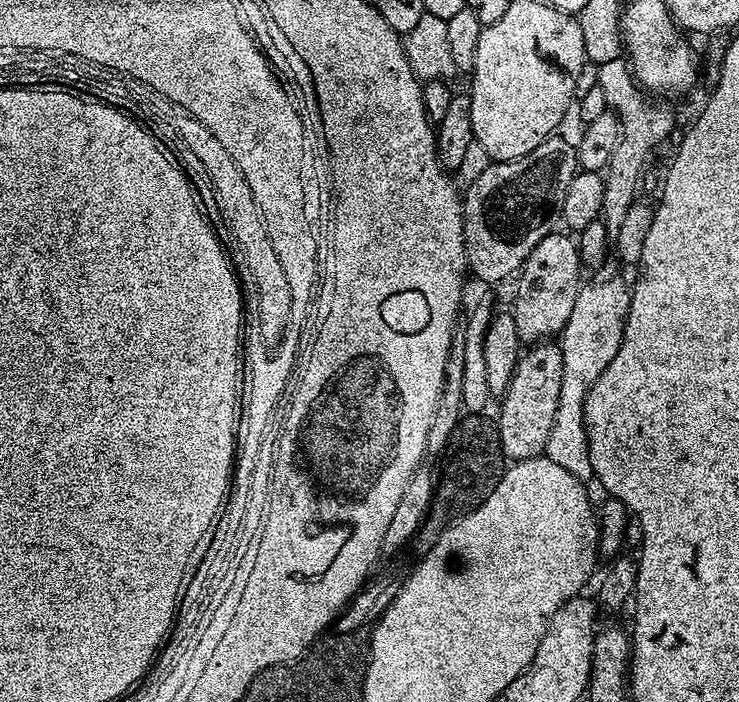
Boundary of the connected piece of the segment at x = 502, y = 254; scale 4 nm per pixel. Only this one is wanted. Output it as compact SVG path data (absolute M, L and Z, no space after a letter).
M560 134L547 136L542 146L534 146L530 154L517 160L502 160L485 163L485 168L472 180L468 189L463 189L464 205L464 253L468 259L467 271L488 284L496 284L507 276L515 277L523 268L530 250L542 242L561 223L562 202L570 178L578 171L577 149L573 141L563 140Z

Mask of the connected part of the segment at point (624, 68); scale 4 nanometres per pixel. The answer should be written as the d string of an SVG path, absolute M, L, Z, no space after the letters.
M619 58L612 62L602 62L598 66L598 82L596 87L602 90L602 95L606 97L609 109L615 112L620 121L620 140L617 142L616 149L613 150L612 158L607 164L606 175L604 176L604 197L602 206L604 207L602 216L606 221L606 228L609 233L614 234L614 250L616 248L620 259L632 266L637 265L642 256L642 249L645 246L647 231L653 221L654 210L651 205L634 204L636 200L636 183L640 180L640 171L644 168L644 163L648 160L648 155L663 142L668 136L668 131L676 124L676 116L664 104L655 104L646 95L645 89L641 88L632 70L629 61Z

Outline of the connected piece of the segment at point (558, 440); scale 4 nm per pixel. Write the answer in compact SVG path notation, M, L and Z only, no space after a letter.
M602 266L591 273L592 281L581 283L580 293L574 301L574 311L561 330L558 343L562 354L562 391L558 394L558 410L554 413L554 426L550 426L550 438L546 438L546 446L543 455L550 458L550 462L562 466L562 470L572 474L574 478L588 482L593 479L590 466L590 446L586 438L586 426L584 425L584 403L586 394L590 394L590 386L598 382L602 370L610 366L614 354L618 354L622 334L624 333L624 320L628 317L628 307L632 301L629 281L624 281L624 276L616 268Z

